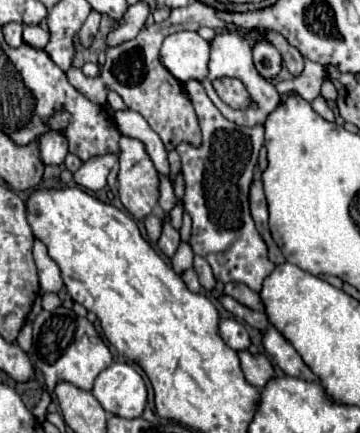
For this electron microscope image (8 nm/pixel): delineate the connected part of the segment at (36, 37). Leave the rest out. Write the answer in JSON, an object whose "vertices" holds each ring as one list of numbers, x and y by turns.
{"vertices":[[25,26,23,42,33,48,45,48,45,44,49,42,49,32,43,26]]}

